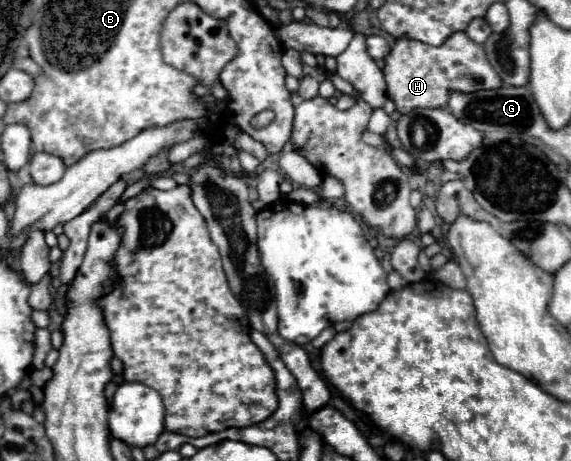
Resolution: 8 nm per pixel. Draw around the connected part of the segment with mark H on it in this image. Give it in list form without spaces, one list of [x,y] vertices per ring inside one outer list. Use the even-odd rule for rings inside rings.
[[[463,31],[453,33],[441,47],[413,39],[397,39],[391,53],[385,57],[383,75],[387,81],[387,95],[393,99],[399,113],[409,113],[419,107],[443,107],[449,89],[473,93],[501,87],[501,77],[489,65],[483,47],[473,43]]]

